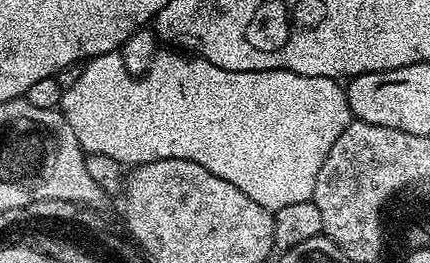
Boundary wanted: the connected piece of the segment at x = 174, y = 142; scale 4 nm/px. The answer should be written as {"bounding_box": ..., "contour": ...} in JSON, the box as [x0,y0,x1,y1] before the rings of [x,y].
{"bounding_box":[60,52,352,212],"contour":[[[158,52],[151,67],[138,77],[129,74],[118,56],[89,59],[80,80],[62,91],[60,105],[82,149],[87,154],[112,156],[112,160],[126,168],[165,158],[192,160],[192,164],[208,168],[212,176],[236,184],[248,200],[256,200],[256,204],[271,212],[287,204],[311,201],[320,164],[324,164],[328,152],[332,152],[332,144],[340,140],[340,132],[352,121],[343,83],[324,76],[300,76],[287,70],[232,72],[216,68],[216,64],[197,56],[166,53],[170,54]]]}

